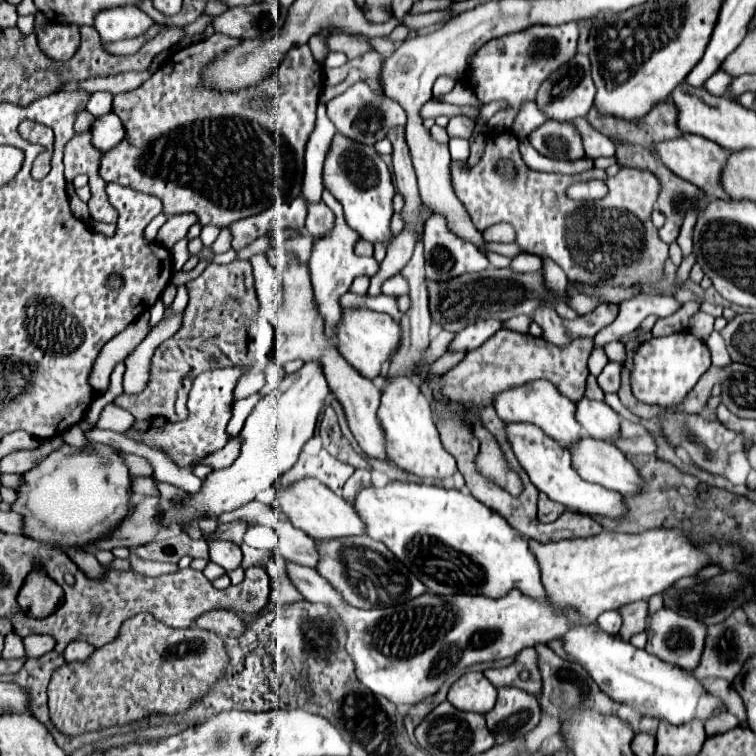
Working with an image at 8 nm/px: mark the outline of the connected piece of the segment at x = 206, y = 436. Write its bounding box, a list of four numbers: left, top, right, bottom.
[126,365,256,467]

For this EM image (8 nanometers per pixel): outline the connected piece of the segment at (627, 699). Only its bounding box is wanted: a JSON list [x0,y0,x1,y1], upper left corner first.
[562,625,726,725]

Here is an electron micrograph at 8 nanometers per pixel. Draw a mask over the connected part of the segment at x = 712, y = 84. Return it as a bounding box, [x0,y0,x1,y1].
[704,71,734,95]

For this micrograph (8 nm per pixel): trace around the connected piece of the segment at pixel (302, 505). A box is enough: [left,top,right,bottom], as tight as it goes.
[272,477,364,541]

